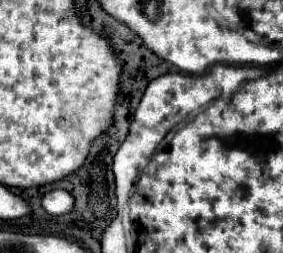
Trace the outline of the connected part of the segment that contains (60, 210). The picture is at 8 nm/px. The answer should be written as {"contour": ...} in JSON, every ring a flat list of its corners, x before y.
{"contour":[[49,190,41,198,41,206,53,216,67,214,73,208,73,196,67,190]]}

